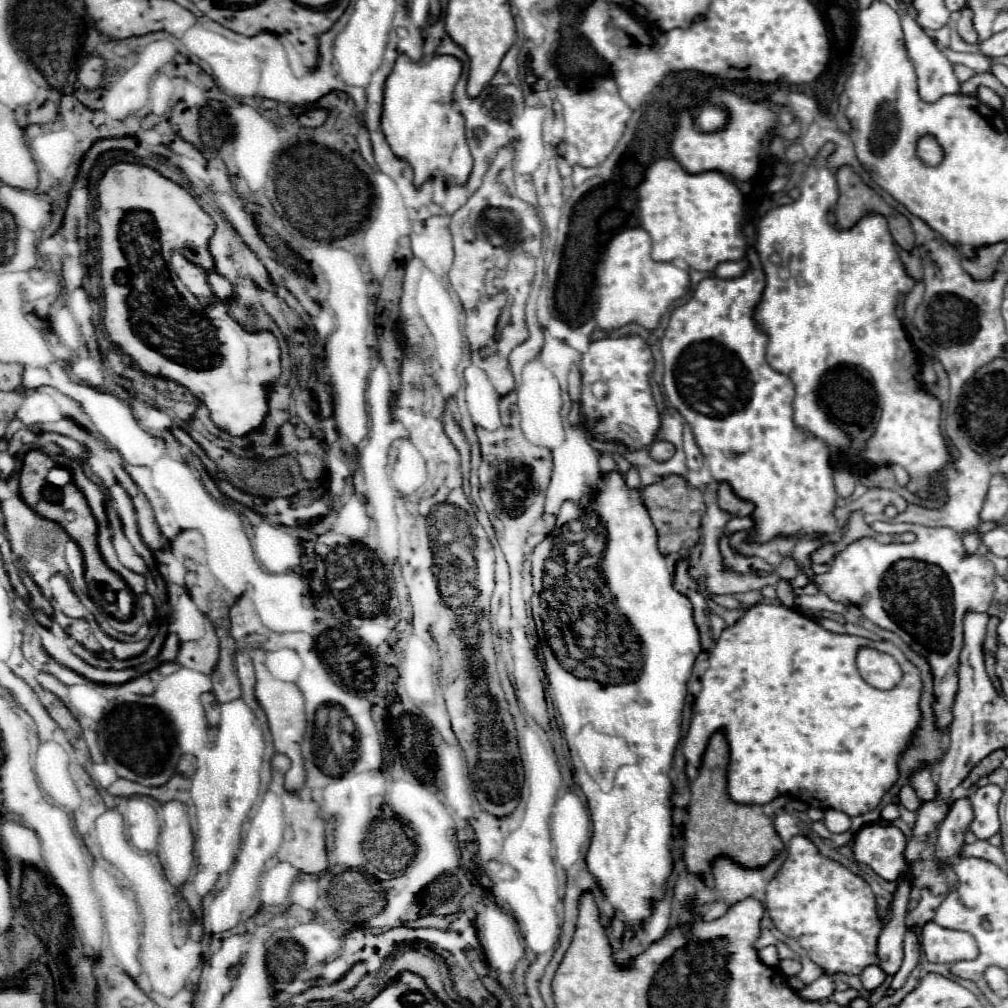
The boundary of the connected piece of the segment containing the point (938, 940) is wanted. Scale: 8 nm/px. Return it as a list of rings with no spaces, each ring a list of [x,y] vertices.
[[[935,922],[923,926],[921,946],[929,962],[953,964],[959,960],[971,960],[979,954],[979,950],[975,948],[975,938],[971,938],[971,934],[941,928]]]

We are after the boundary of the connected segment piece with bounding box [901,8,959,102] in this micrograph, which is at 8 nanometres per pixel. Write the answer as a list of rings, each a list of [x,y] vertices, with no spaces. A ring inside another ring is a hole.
[[[909,8],[903,16],[901,16],[901,24],[903,24],[903,32],[905,32],[905,46],[907,52],[911,56],[911,62],[915,64],[915,72],[917,72],[917,88],[919,88],[919,96],[925,102],[937,102],[941,96],[947,94],[959,94],[959,80],[955,78],[953,66],[951,62],[945,58],[945,54],[935,46],[935,42],[925,34],[925,30],[921,30],[915,22],[915,10]]]

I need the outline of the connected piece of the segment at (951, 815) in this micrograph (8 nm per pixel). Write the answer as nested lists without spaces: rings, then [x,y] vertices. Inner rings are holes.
[[[959,798],[951,804],[947,818],[939,824],[939,834],[935,842],[935,858],[941,862],[951,862],[963,846],[963,836],[971,824],[973,810],[969,798]]]

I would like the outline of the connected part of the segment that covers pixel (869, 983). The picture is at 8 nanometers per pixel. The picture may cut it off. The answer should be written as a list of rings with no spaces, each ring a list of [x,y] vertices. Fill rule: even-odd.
[[[869,966],[861,972],[861,984],[863,984],[863,990],[867,992],[873,992],[877,990],[885,980],[885,974],[879,970],[879,966]]]

